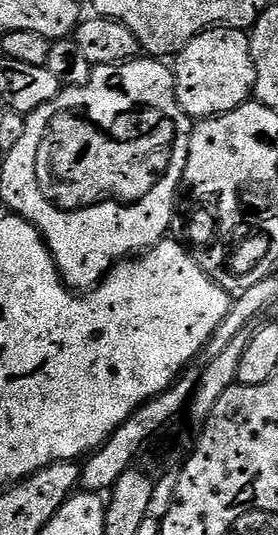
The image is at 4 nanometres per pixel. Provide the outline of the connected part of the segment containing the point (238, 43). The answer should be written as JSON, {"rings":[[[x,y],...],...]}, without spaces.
{"rings":[[[229,26],[204,30],[175,55],[174,62],[176,99],[193,120],[217,118],[219,114],[238,108],[253,97],[256,69],[250,37],[243,30],[231,30]]]}

